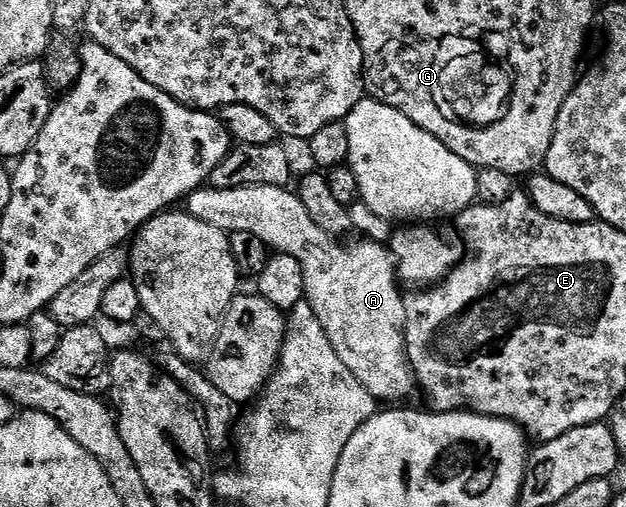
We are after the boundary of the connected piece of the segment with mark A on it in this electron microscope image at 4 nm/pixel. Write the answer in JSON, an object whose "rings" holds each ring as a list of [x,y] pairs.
{"rings":[[[244,185],[234,189],[202,187],[189,194],[187,212],[230,235],[247,231],[247,235],[263,239],[270,250],[299,259],[305,280],[305,300],[309,302],[311,311],[315,311],[315,319],[319,319],[323,331],[327,331],[335,355],[343,359],[351,375],[355,375],[355,379],[359,379],[359,383],[363,383],[363,387],[367,387],[367,391],[371,391],[371,395],[381,403],[401,403],[404,397],[412,395],[413,389],[415,393],[413,368],[405,350],[405,297],[401,293],[393,254],[382,242],[356,239],[342,243],[307,215],[307,207],[303,207],[296,192],[280,185]]]}

